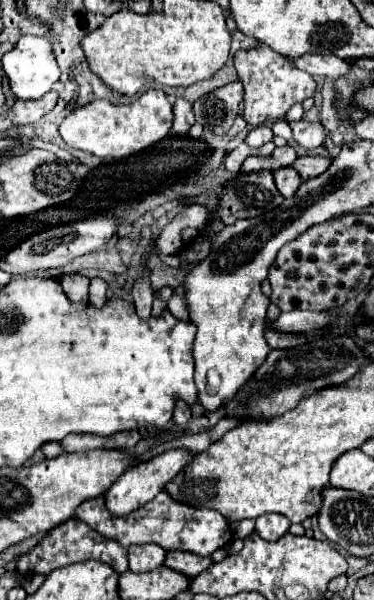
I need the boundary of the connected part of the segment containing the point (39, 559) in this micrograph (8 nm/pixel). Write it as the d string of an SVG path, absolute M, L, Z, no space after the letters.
M73 517L67 523L61 523L59 527L55 527L55 531L51 531L43 539L43 543L39 543L33 551L29 551L27 555L19 557L17 559L17 569L19 569L21 575L25 575L25 573L49 575L55 569L61 569L61 567L67 567L67 565L73 565L73 563L79 563L79 561L89 561L89 559L103 561L103 563L111 565L117 573L125 573L129 569L129 565L127 565L127 551L117 541L101 537L87 523L83 523L83 521Z

